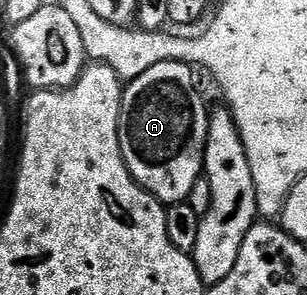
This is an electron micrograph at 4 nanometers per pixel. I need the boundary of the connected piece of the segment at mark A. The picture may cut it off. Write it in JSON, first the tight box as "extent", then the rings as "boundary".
{"extent":[119,61,210,206],"boundary":[[[178,61],[155,63],[151,71],[139,75],[139,79],[128,82],[121,94],[119,115],[119,143],[123,159],[135,180],[153,197],[166,206],[188,202],[192,188],[205,172],[205,148],[209,142],[210,106],[205,106],[197,85],[193,82],[194,70]]]}

